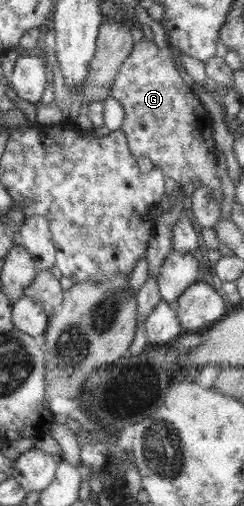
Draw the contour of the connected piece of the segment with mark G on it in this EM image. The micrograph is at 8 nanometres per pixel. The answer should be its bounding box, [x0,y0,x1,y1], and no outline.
[110,38,223,202]

